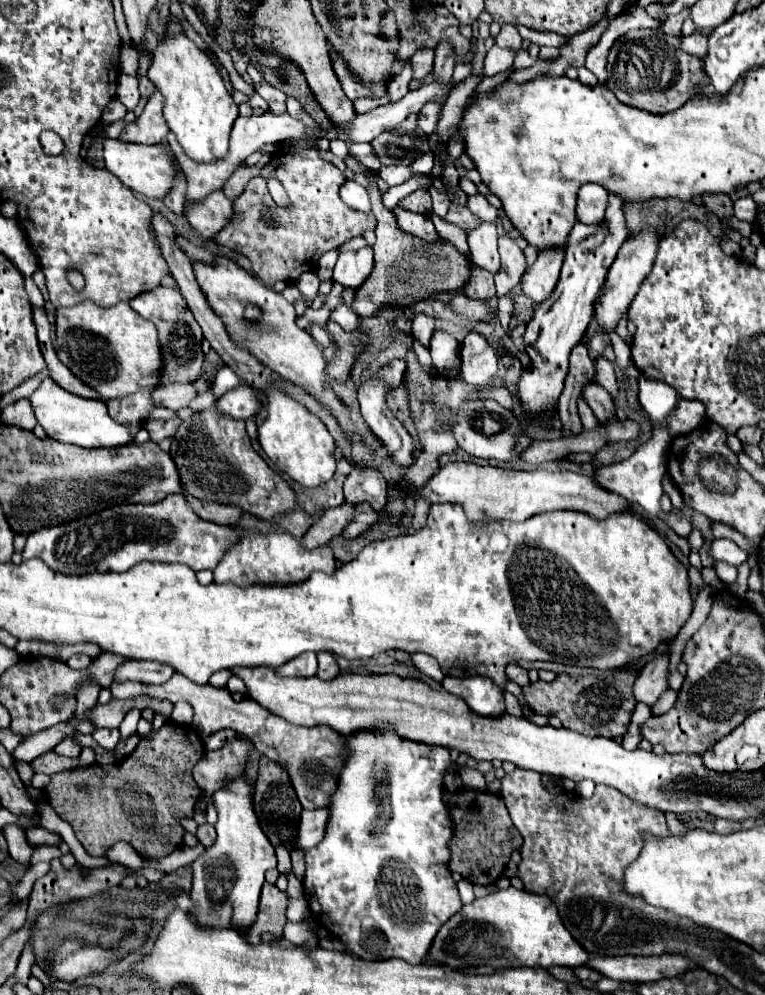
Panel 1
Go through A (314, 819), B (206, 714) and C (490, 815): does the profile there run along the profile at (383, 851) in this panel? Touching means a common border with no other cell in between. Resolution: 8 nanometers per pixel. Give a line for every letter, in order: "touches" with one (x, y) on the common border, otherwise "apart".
A: touches (324, 831)
B: touches (339, 771)
C: touches (453, 830)

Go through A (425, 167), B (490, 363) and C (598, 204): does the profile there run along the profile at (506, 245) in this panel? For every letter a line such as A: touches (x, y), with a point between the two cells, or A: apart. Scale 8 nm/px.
A: apart
B: apart
C: apart

